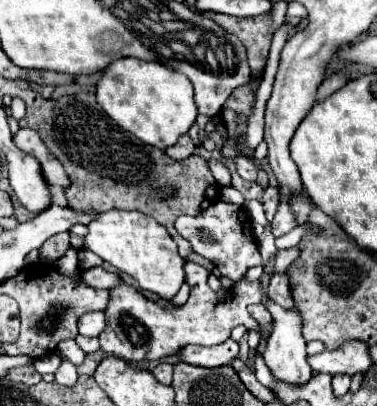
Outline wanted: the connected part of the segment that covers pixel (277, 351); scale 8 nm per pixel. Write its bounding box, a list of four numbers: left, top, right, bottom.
[264,304,312,386]

